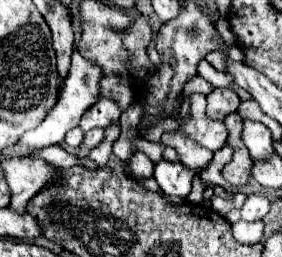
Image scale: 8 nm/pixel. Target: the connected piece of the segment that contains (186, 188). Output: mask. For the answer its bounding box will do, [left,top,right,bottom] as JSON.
[155,158,207,198]

